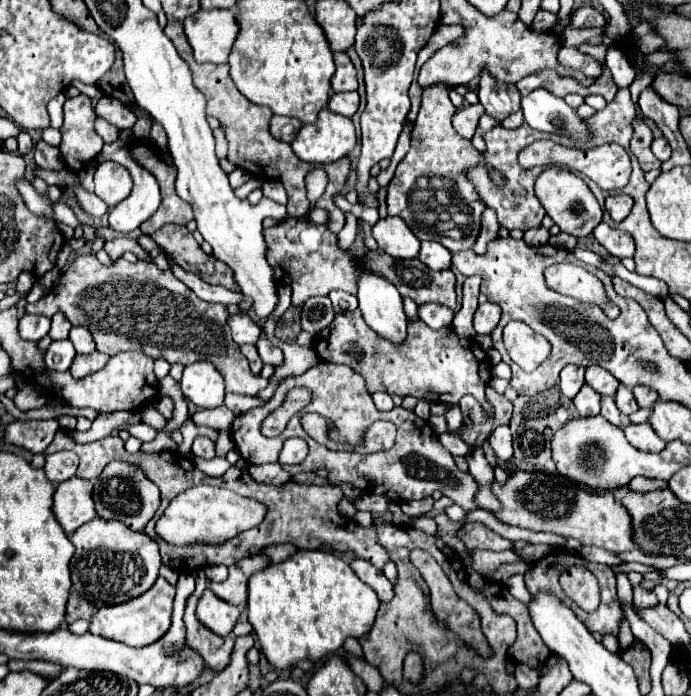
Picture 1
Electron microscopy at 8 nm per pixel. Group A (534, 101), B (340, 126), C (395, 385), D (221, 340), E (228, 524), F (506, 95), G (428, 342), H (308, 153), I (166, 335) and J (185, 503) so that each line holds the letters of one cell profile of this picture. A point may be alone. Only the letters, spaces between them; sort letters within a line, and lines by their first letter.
A
B H
C G
D I
E J
F

